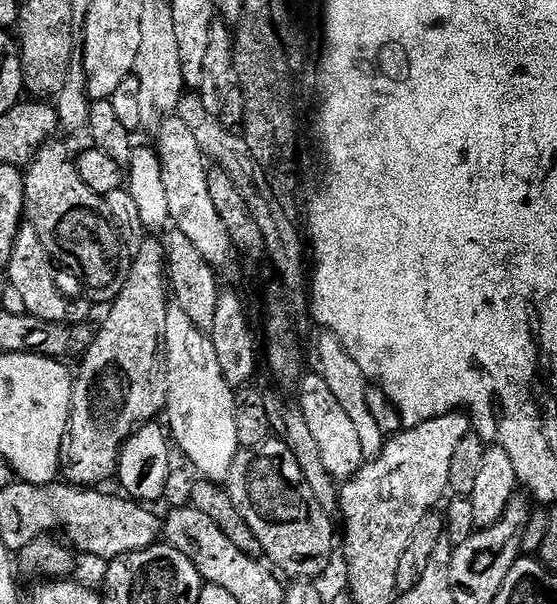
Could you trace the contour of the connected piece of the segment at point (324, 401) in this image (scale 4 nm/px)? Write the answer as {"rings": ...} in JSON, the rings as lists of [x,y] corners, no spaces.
{"rings":[[[318,373],[304,374],[297,384],[297,390],[299,390],[299,400],[297,400],[299,412],[305,417],[305,425],[309,425],[317,445],[321,445],[321,462],[325,465],[325,469],[336,481],[351,479],[363,468],[365,458],[360,438],[349,413],[341,409],[340,402],[329,389],[325,378]]]}

